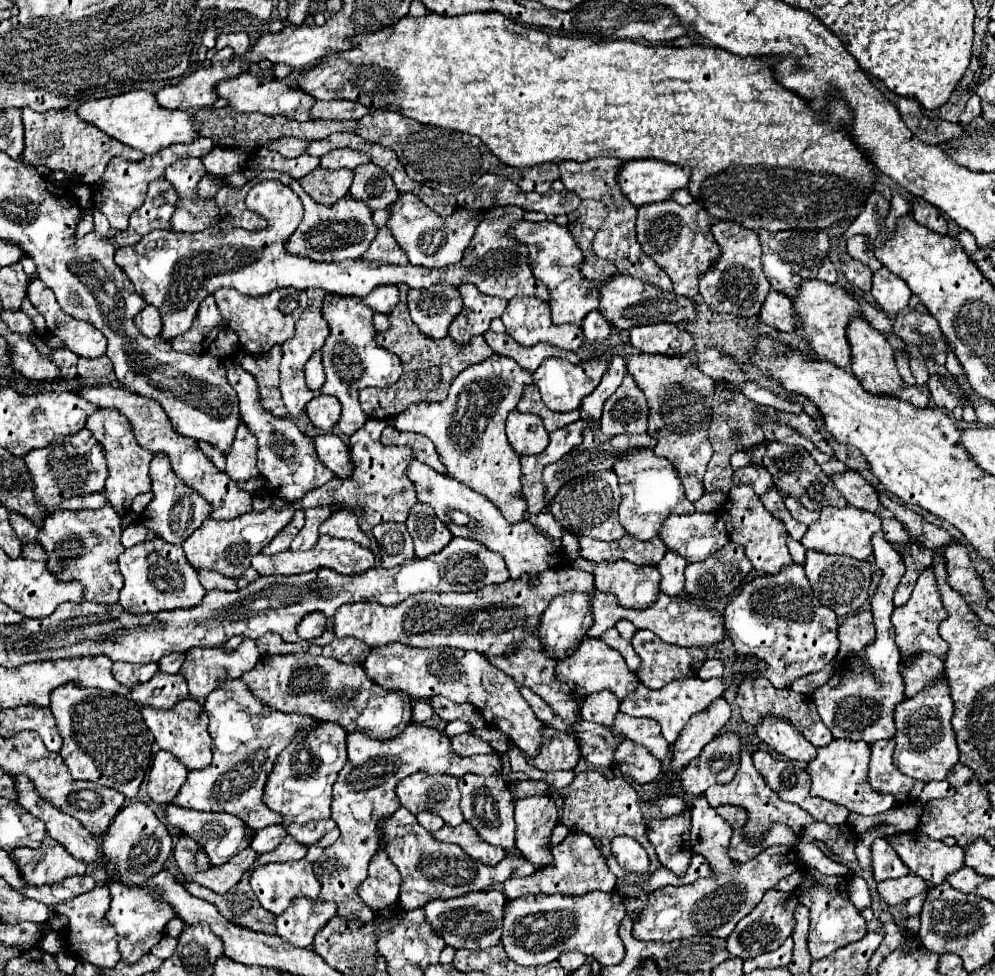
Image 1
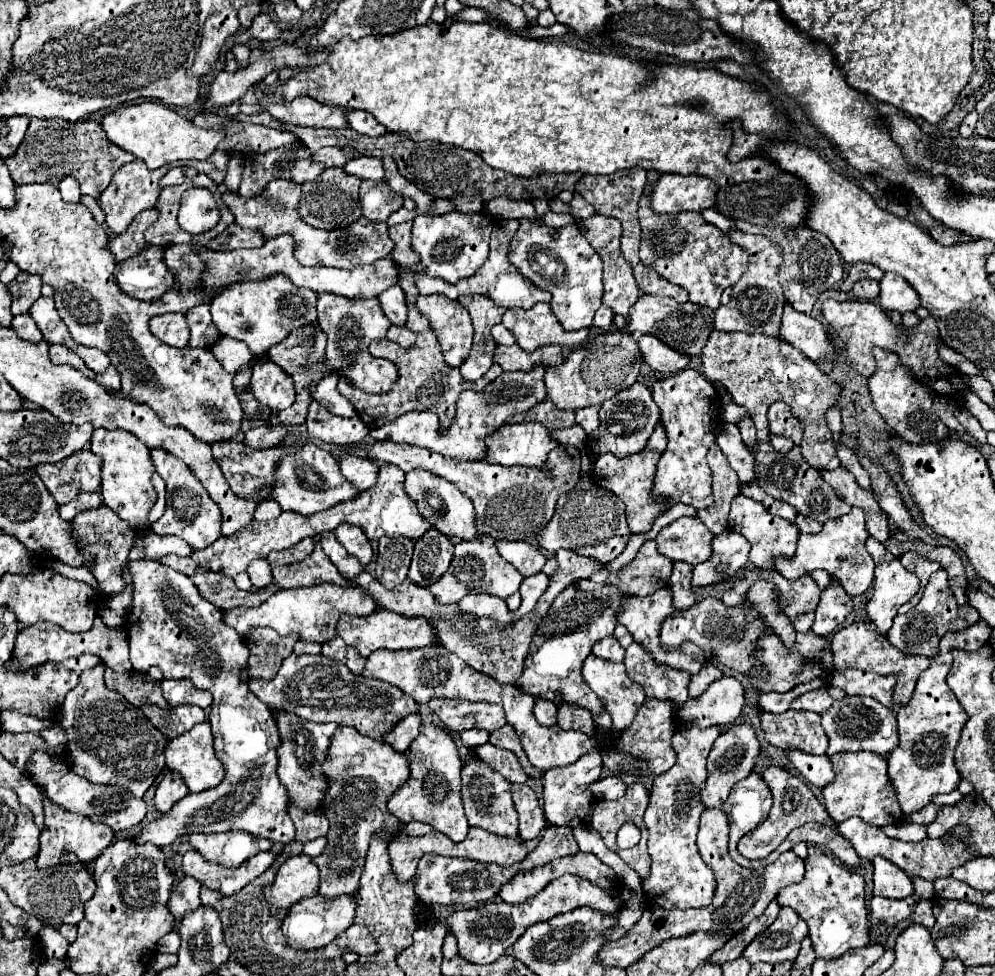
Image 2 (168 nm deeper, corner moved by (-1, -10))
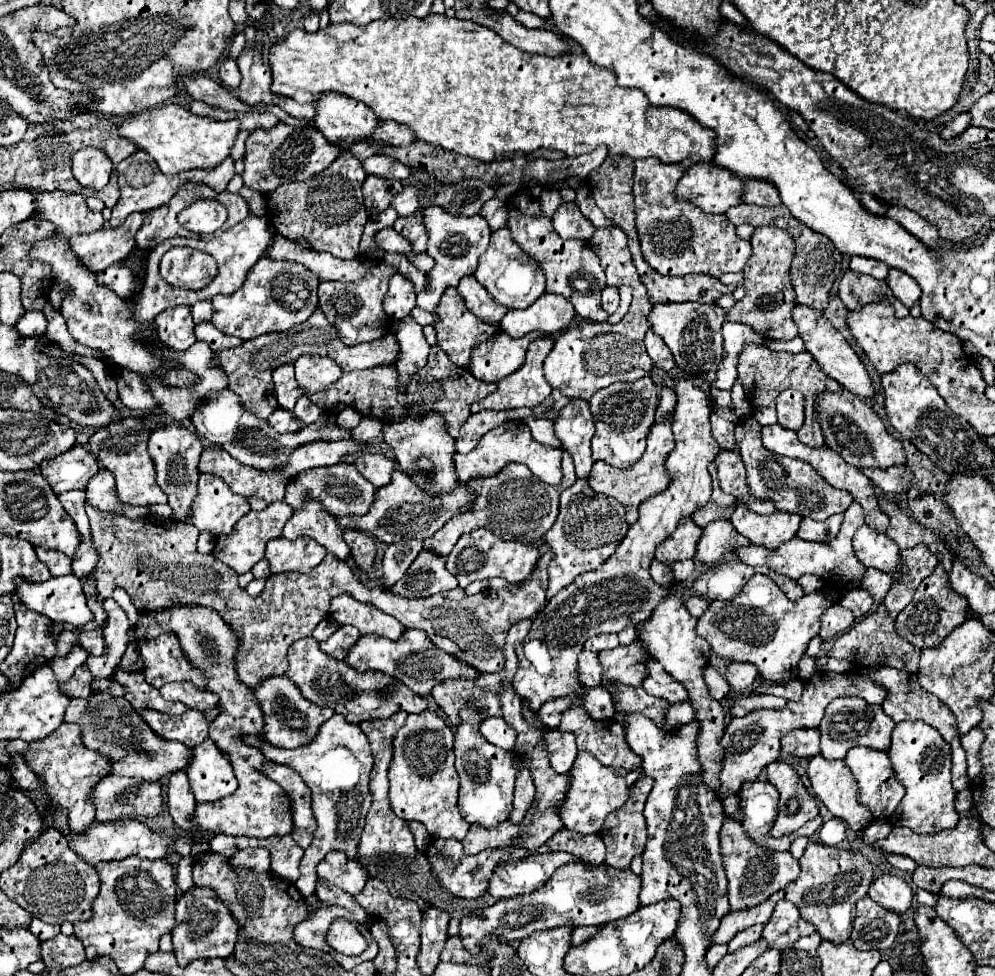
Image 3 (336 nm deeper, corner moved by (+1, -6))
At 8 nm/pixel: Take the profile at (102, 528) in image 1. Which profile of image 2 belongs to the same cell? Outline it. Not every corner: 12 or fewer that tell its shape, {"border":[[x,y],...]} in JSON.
{"border":[[100,505],[72,519],[98,593],[126,587],[122,569],[136,531]]}

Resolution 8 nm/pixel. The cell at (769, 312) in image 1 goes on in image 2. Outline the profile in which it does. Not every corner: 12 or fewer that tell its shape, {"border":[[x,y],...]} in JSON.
{"border":[[784,305],[780,337],[812,361],[834,361],[826,329]]}

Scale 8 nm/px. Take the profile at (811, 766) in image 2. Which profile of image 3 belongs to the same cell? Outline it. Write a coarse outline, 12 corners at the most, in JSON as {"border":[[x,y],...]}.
{"border":[[810,759],[808,777],[828,811],[852,831],[874,817],[844,761]]}

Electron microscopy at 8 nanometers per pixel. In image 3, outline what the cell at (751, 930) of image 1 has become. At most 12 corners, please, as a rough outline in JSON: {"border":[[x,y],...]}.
{"border":[[778,901],[762,939],[772,949],[788,949],[814,933],[798,907]]}

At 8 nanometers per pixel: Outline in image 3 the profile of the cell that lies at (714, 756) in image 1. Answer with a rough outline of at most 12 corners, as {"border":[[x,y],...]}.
{"border":[[816,671],[802,699],[732,719],[720,795],[756,781],[794,729],[818,727],[844,695],[882,705],[862,673]]}

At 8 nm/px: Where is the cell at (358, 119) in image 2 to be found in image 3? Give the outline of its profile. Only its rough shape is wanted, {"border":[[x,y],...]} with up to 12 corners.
{"border":[[384,121],[372,139],[394,147],[416,143],[408,125]]}

